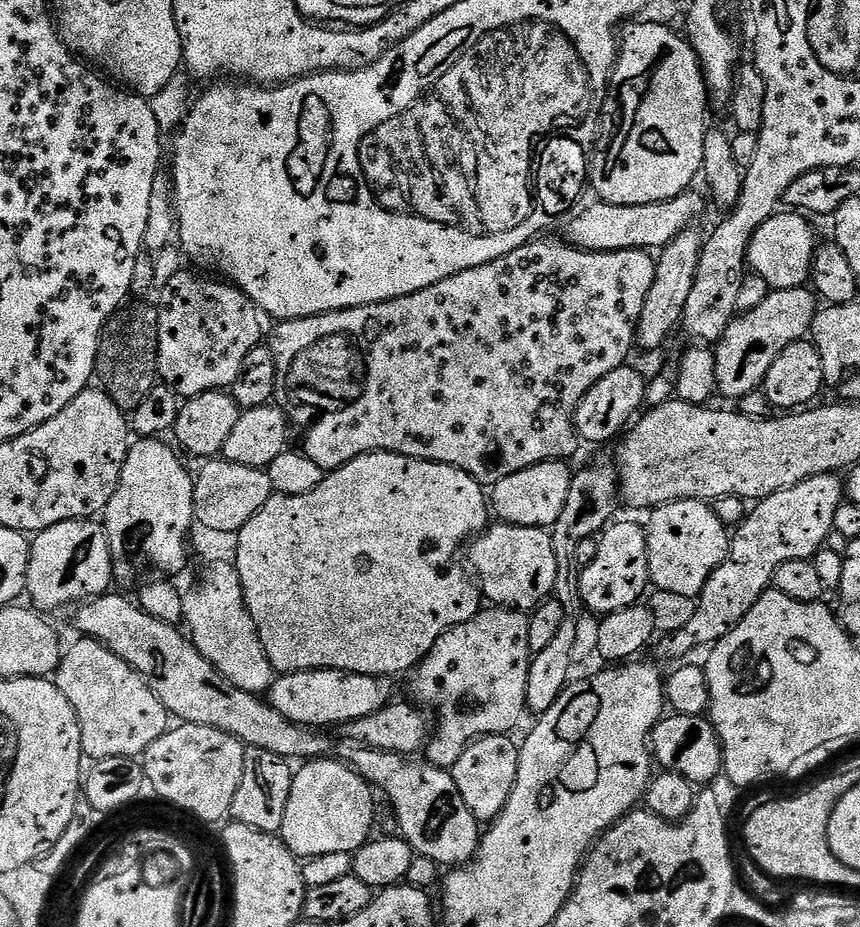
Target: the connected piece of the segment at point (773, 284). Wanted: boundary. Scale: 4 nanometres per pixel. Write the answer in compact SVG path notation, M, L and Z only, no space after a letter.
M780 210L754 234L748 247L747 267L755 275L766 278L769 289L802 288L809 283L812 260L816 257L818 239L808 225L809 217L795 210Z

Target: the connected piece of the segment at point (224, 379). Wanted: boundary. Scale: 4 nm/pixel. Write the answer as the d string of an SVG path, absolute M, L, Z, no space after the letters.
M183 270L158 292L158 376L181 398L231 389L242 362L246 362L246 354L261 343L260 309L235 284L216 280Z

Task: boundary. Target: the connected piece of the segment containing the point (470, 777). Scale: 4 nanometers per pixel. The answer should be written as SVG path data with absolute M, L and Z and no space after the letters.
M511 735L484 736L476 740L464 753L462 758L450 769L454 782L458 786L458 794L462 794L462 802L470 806L470 814L481 822L491 822L502 814L510 794L514 790L514 782L518 778L518 762L520 749Z

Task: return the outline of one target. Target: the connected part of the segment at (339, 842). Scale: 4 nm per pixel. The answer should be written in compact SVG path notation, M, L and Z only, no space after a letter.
M339 758L301 763L292 777L290 802L286 802L286 815L278 835L297 858L343 852L355 854L374 836L376 800L372 792L373 785Z

